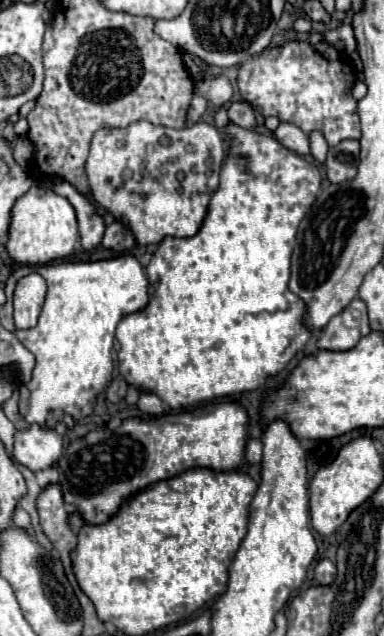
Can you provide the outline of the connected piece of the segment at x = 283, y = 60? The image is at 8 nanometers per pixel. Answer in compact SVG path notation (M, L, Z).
M301 39L287 41L281 47L245 59L237 73L237 87L245 103L259 109L263 117L275 115L281 123L297 125L305 135L321 131L329 147L345 139L361 139L357 101L351 95L353 85L353 67L347 57L327 41L317 45Z

